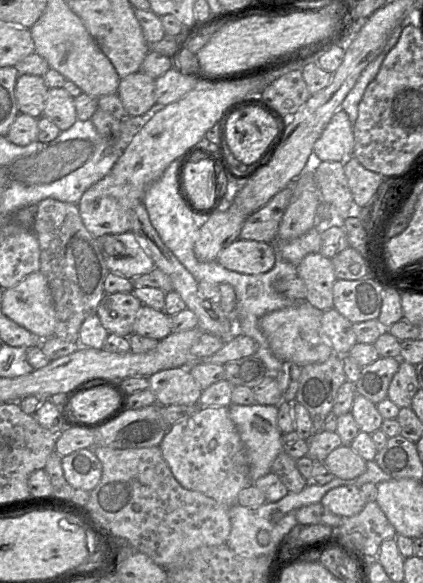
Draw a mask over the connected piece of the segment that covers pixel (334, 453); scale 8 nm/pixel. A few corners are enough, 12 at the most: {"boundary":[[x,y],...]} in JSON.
{"boundary":[[348,445],[332,450],[324,464],[335,477],[354,479],[366,461]]}

